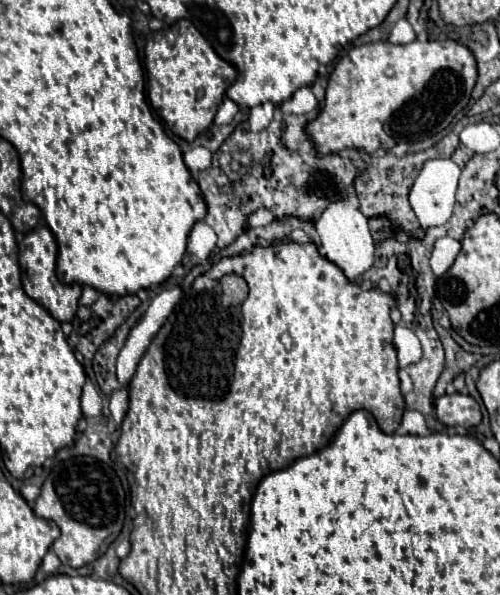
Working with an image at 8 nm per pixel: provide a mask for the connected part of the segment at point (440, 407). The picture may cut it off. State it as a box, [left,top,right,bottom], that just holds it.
[435,395,481,427]

